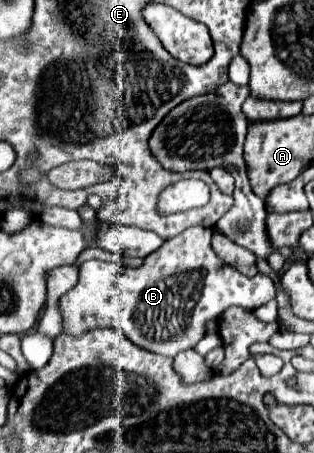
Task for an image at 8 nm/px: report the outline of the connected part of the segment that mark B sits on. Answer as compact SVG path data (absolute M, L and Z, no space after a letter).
M193 226L181 232L179 236L167 240L161 248L151 252L141 266L121 266L113 262L87 260L79 266L79 282L73 290L69 290L61 298L63 312L63 332L83 334L89 328L117 328L127 334L137 346L147 348L149 352L161 356L175 356L177 352L195 348L197 342L205 336L205 324L209 320L217 320L229 306L243 306L247 310L255 310L275 298L273 282L267 276L247 278L231 264L225 264L211 248L211 228Z

